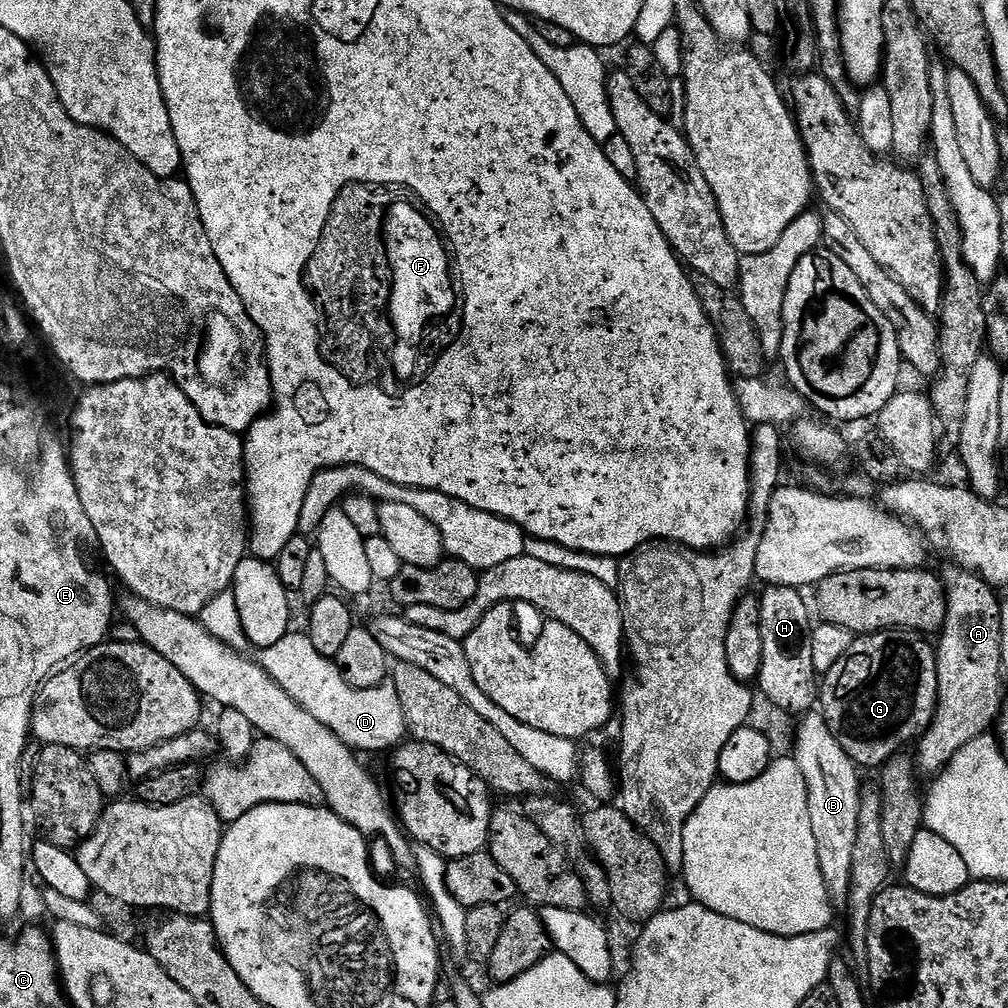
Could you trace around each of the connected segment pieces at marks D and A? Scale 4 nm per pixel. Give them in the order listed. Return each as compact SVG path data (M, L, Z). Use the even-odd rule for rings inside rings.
M307 634L284 636L282 642L259 653L258 663L299 708L338 734L338 738L342 738L342 742L357 753L387 753L405 739L402 702L398 702L398 690L394 690L392 683L385 682L376 688L352 688L340 673L335 659L318 654Z
M949 566L942 572L944 581L944 597L946 598L946 616L944 627L938 633L938 643L935 645L936 661L938 662L938 692L948 692L948 720L940 720L937 712L932 724L915 745L915 766L921 777L935 777L947 766L958 750L966 746L966 742L974 742L974 738L985 735L997 721L1001 711L1001 692L1004 688L1003 672L1006 665L1002 662L1002 614L1001 597L998 598L997 589L987 584L979 574L967 572L959 566Z

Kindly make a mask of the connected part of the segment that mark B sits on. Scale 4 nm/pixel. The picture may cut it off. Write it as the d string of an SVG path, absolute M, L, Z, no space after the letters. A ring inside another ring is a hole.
M809 710L803 713L799 720L794 759L806 782L810 830L814 830L814 843L818 845L818 866L822 870L822 882L826 882L828 897L833 905L844 906L847 905L850 894L854 842L858 840L861 773L858 771L858 765L846 754L846 750L842 750L838 738L824 720L823 712Z

